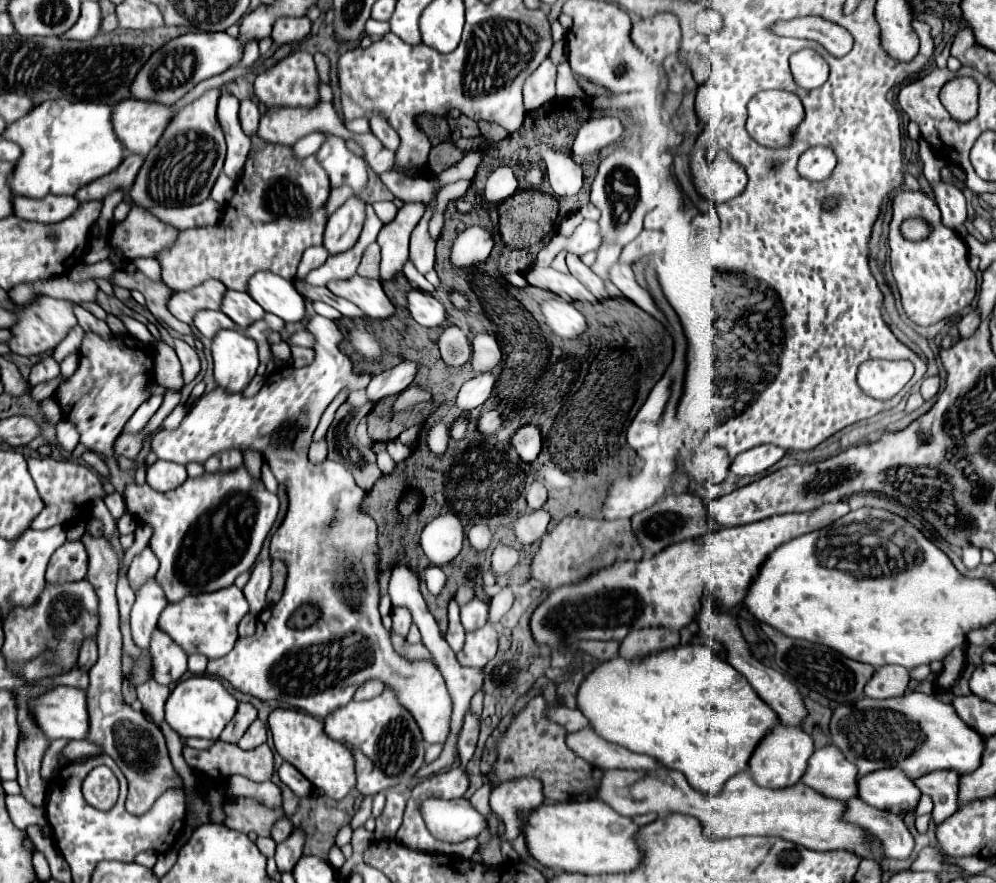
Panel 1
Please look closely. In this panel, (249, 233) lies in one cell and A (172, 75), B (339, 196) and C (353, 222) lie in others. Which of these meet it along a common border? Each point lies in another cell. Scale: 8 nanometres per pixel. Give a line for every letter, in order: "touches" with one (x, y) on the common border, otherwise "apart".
A: apart
B: touches (325, 203)
C: touches (324, 231)

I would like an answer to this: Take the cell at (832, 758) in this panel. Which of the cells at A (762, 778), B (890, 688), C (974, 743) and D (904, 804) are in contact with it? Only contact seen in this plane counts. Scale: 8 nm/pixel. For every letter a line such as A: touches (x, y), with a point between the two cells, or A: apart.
A: touches (808, 765)
B: apart
C: touches (847, 758)
D: touches (857, 787)

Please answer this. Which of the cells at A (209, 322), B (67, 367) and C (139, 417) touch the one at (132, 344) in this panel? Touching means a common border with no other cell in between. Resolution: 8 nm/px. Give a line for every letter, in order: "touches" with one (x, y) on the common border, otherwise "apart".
A: apart
B: touches (75, 371)
C: touches (133, 413)

